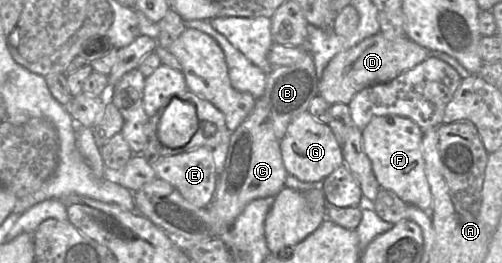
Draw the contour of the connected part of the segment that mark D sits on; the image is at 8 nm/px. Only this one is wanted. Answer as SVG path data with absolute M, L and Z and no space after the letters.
M379 32L338 53L329 61L318 81L317 96L321 96L330 105L336 103L348 105L362 89L376 83L390 82L425 59L433 57L434 53L407 36L389 40Z

